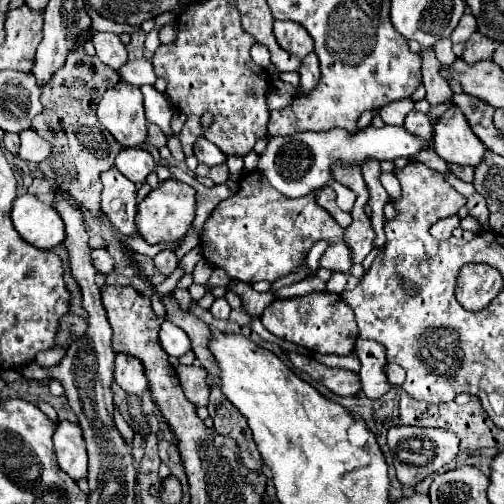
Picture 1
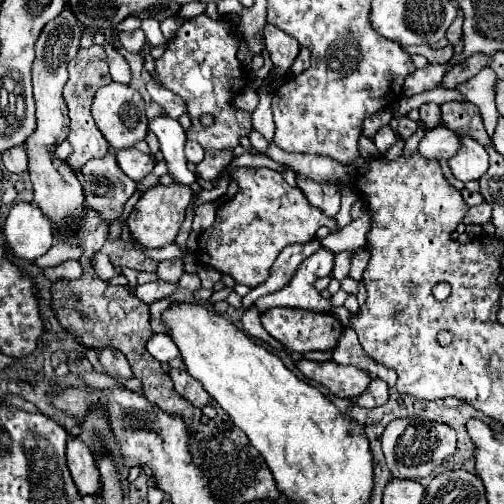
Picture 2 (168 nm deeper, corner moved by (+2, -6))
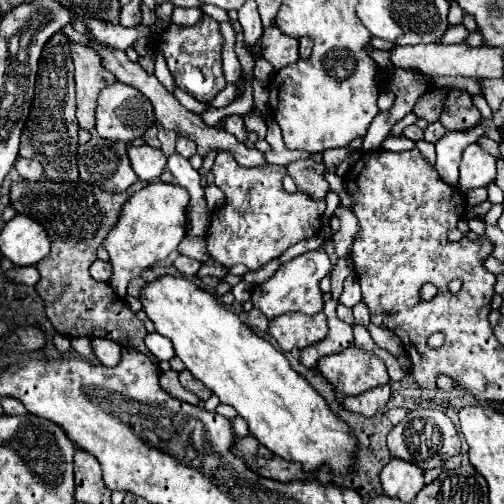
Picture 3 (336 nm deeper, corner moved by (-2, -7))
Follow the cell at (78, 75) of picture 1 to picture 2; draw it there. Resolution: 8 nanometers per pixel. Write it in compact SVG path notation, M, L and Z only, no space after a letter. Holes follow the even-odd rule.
M92 45L88 49L78 49L78 55L68 63L68 73L70 73L70 79L64 87L64 99L66 99L68 109L70 109L70 135L68 135L68 141L74 147L68 161L70 161L70 167L74 167L74 171L78 171L78 169L82 169L82 163L86 163L88 159L108 153L108 143L106 143L106 139L102 139L102 133L98 131L98 127L96 127L96 123L90 115L90 105L92 105L94 93L100 87L108 85L112 81L112 77L108 73L106 53L100 45Z

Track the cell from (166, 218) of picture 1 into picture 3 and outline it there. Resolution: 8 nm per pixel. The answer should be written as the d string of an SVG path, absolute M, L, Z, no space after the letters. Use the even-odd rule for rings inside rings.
M150 182L146 188L138 190L122 208L118 224L112 228L104 240L104 248L110 254L110 264L114 268L112 288L120 298L124 298L128 282L138 278L142 270L152 266L158 260L164 260L186 236L186 206L188 192L178 184Z

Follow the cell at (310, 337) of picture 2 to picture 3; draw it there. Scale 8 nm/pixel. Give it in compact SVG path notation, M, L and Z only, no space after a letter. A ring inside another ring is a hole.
M286 312L270 320L268 332L282 350L302 350L326 338L328 320L324 312L318 312L316 316L308 316L302 312Z

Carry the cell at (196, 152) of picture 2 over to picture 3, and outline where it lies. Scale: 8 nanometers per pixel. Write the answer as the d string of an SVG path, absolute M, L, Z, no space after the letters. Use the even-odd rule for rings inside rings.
M178 138L176 140L176 150L178 150L178 154L182 154L184 158L190 158L190 156L194 156L196 154L196 144L192 142L192 140L186 140L186 138Z

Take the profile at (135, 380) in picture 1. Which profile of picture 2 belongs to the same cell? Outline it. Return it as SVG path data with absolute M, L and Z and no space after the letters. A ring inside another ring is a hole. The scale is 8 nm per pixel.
M102 349L100 355L98 355L102 367L106 373L110 375L120 375L120 377L132 377L132 371L130 371L130 365L126 361L126 357L120 353L120 351L114 351L114 349Z

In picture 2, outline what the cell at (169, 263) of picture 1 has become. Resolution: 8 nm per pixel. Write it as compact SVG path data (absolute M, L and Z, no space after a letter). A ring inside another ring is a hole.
M172 259L172 261L162 261L158 265L156 275L166 281L166 283L178 283L178 279L184 273L184 261L182 259Z

